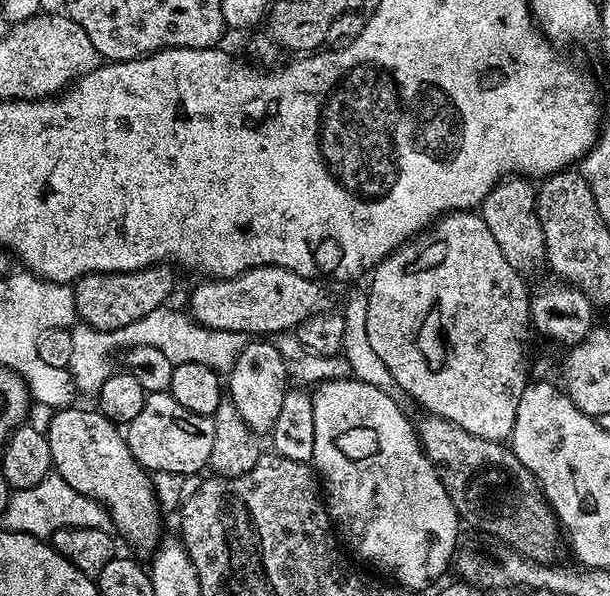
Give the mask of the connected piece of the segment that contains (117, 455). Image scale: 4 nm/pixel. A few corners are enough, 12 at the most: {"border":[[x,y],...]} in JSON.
{"border":[[98,409],[54,412],[51,466],[127,543],[160,542],[152,476]]}

